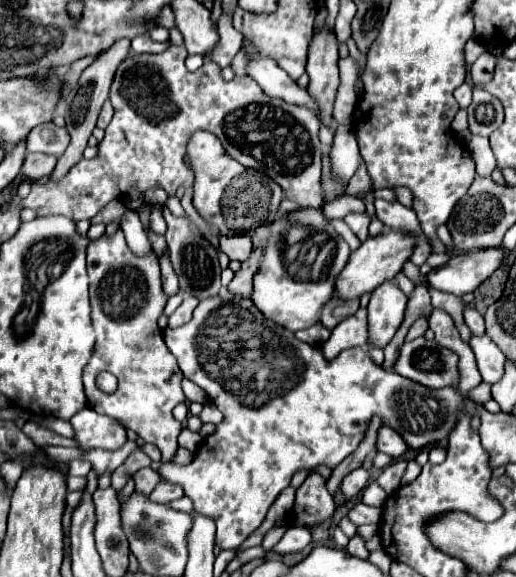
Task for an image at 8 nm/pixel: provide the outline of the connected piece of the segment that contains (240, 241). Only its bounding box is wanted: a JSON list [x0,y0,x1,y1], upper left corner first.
[219,235,251,261]

